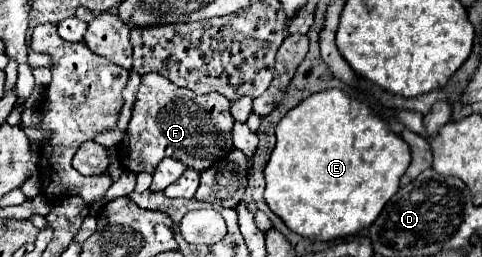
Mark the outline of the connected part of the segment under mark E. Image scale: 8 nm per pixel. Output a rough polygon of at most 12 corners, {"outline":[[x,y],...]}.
{"outline":[[341,89],[275,127],[265,201],[331,241],[397,193],[409,145]]}

